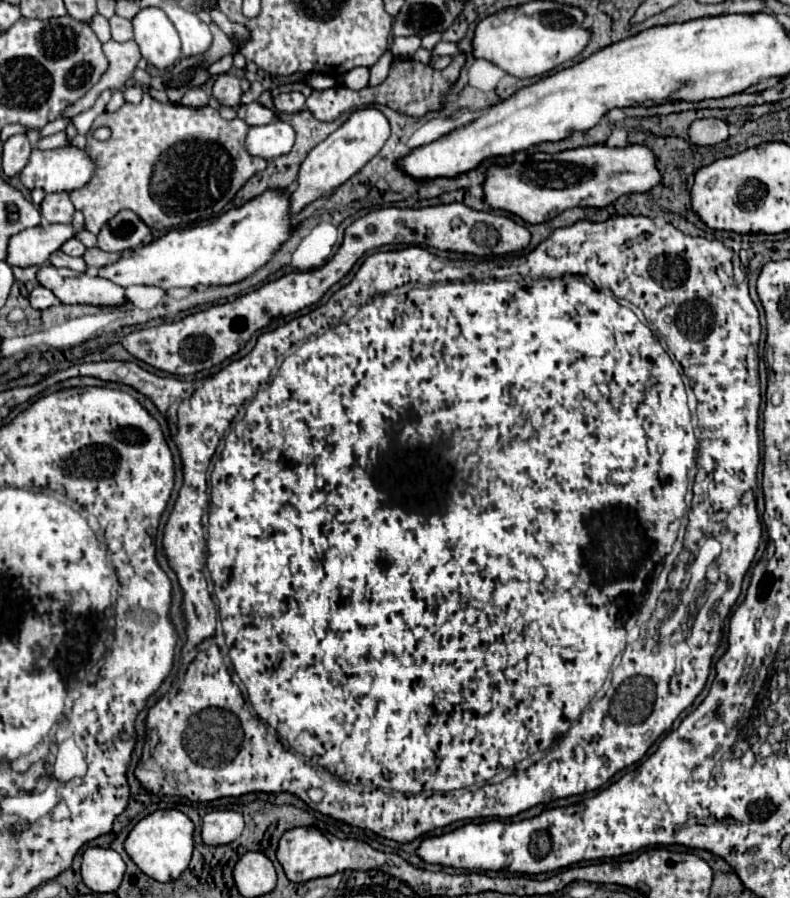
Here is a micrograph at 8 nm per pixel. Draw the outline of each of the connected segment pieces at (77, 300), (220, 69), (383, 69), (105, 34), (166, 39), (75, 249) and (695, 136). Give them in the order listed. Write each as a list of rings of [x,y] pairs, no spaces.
[[[47,264],[37,270],[37,280],[49,288],[63,304],[93,304],[93,306],[121,306],[127,302],[125,290],[99,276],[75,272],[69,268],[55,268]]]
[[[235,46],[235,50],[233,50],[231,54],[227,54],[227,56],[223,56],[223,58],[217,62],[211,64],[211,66],[209,66],[209,73],[213,76],[217,76],[229,72],[229,70],[233,68],[233,54],[235,54],[235,52],[239,52],[237,46]]]
[[[387,52],[387,54],[383,54],[381,58],[379,58],[379,62],[371,68],[371,80],[369,80],[369,86],[379,86],[385,78],[387,78],[387,72],[389,72],[389,68],[391,68],[391,60],[393,60],[393,56]]]
[[[95,14],[95,16],[93,16],[93,18],[91,18],[87,24],[91,26],[91,30],[97,34],[97,38],[99,38],[101,42],[111,40],[111,34],[109,34],[109,20],[107,20],[105,16]]]
[[[143,8],[133,18],[135,42],[149,66],[165,70],[181,58],[181,42],[175,26],[159,8]]]
[[[71,238],[71,240],[67,240],[67,244],[63,244],[61,250],[63,250],[65,254],[69,254],[69,256],[83,256],[85,246],[83,246],[77,238]]]
[[[705,118],[705,120],[695,120],[689,126],[687,134],[689,134],[689,142],[695,146],[713,146],[729,138],[729,128],[723,120]]]

